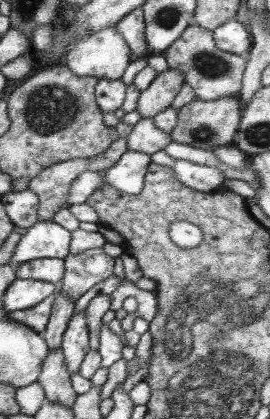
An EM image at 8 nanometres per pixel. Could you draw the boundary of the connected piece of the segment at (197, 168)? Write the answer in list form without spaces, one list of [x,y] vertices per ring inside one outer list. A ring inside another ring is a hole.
[[[163,150],[151,154],[151,162],[171,168],[176,178],[192,190],[213,192],[222,189],[225,174],[219,168],[194,164],[189,160],[176,160]]]

